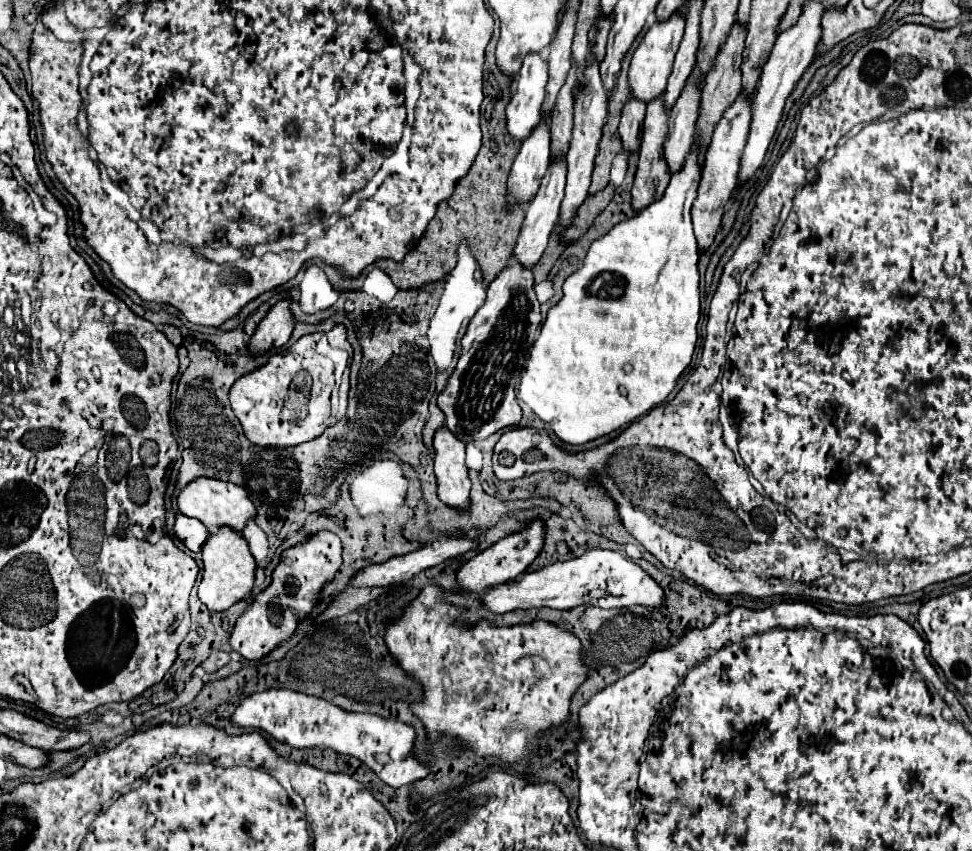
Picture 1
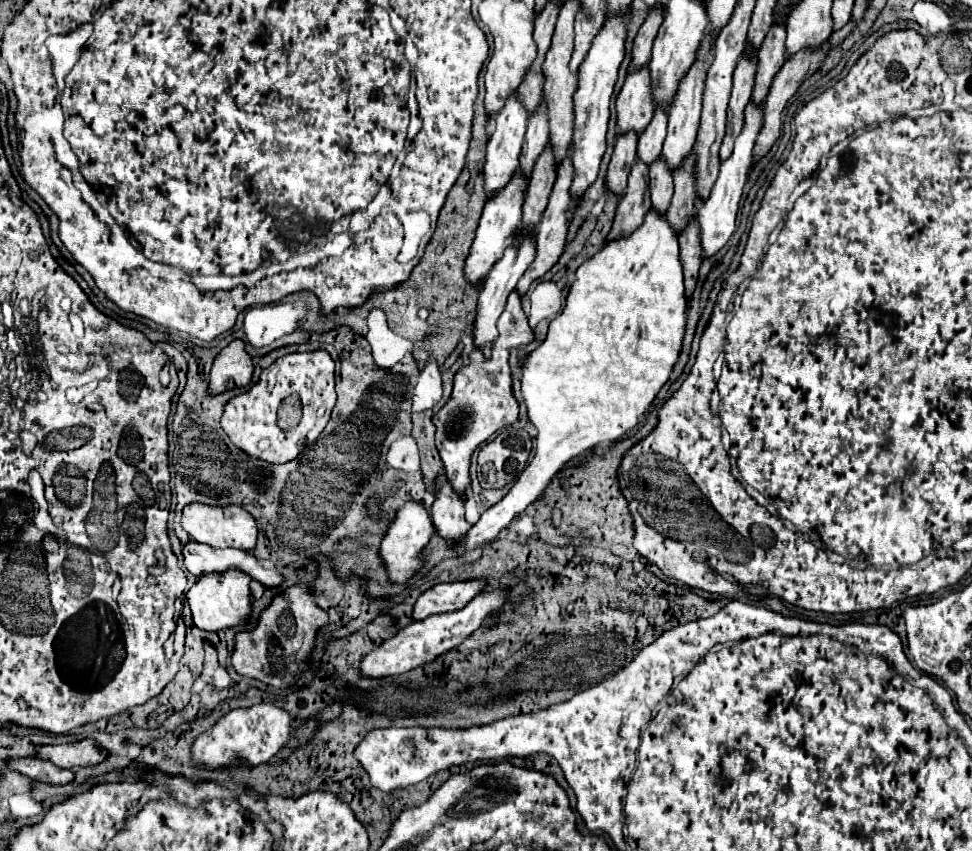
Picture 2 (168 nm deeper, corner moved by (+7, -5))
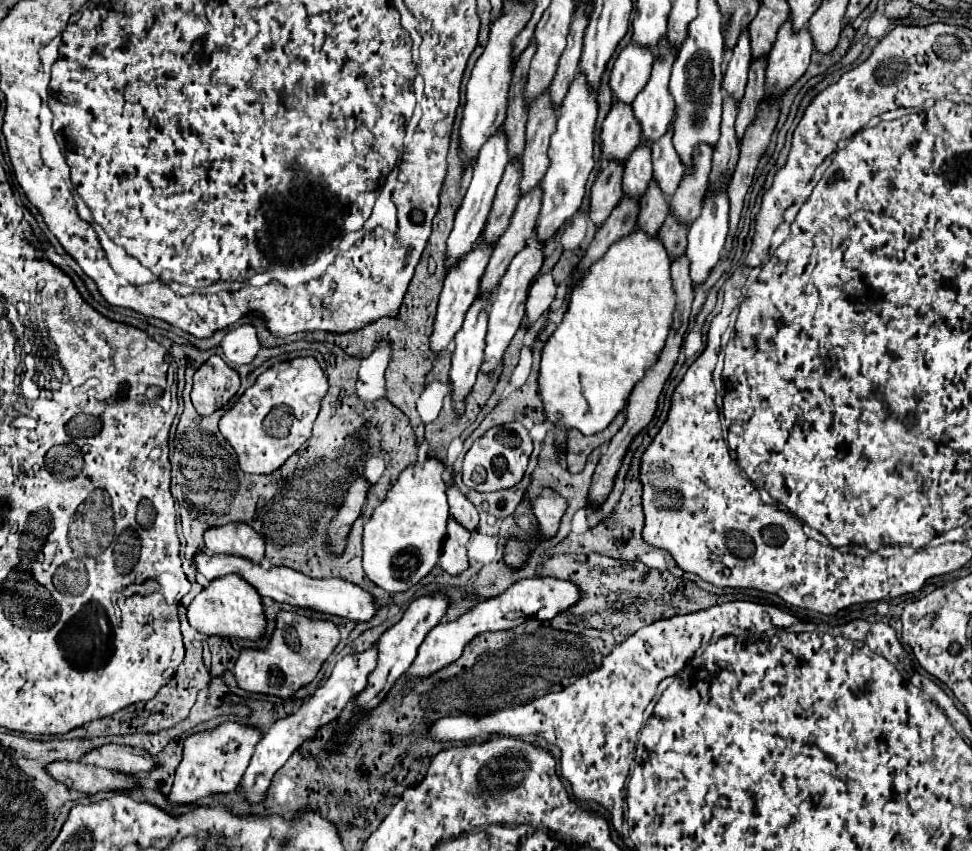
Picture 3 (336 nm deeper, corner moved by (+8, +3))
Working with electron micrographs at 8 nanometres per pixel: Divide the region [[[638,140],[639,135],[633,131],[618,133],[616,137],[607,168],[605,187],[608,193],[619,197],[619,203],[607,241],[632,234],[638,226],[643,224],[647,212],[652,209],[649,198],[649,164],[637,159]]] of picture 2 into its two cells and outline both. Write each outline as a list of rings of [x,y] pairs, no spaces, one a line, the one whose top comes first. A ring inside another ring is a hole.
[[[637,132],[618,133],[606,173],[608,193],[623,196],[631,168],[637,160],[638,140]]]
[[[637,159],[631,168],[623,196],[619,197],[607,241],[617,240],[617,238],[632,234],[638,226],[643,224],[647,212],[651,209],[649,164]]]

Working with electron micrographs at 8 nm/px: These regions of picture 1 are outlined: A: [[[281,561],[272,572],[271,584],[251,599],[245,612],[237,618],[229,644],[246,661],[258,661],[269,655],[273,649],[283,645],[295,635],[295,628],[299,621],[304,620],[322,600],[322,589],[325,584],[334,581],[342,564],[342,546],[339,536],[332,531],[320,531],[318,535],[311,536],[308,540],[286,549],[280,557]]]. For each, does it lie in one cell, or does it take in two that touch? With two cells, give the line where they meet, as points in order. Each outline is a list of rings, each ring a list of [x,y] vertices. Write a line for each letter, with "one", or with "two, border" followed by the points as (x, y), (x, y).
A: one

